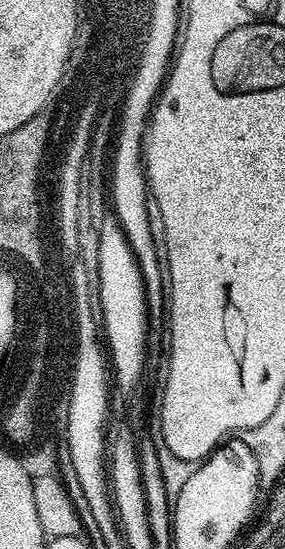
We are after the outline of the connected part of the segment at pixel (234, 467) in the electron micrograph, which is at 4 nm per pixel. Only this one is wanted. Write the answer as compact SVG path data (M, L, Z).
M239 437L223 442L210 457L205 458L203 463L191 472L188 483L184 483L182 488L186 493L190 493L190 507L194 515L194 525L198 525L198 533L210 533L210 525L214 525L214 529L218 529L218 525L226 525L226 529L235 529L240 533L245 528L244 523L254 507L259 482L258 473L255 456Z

